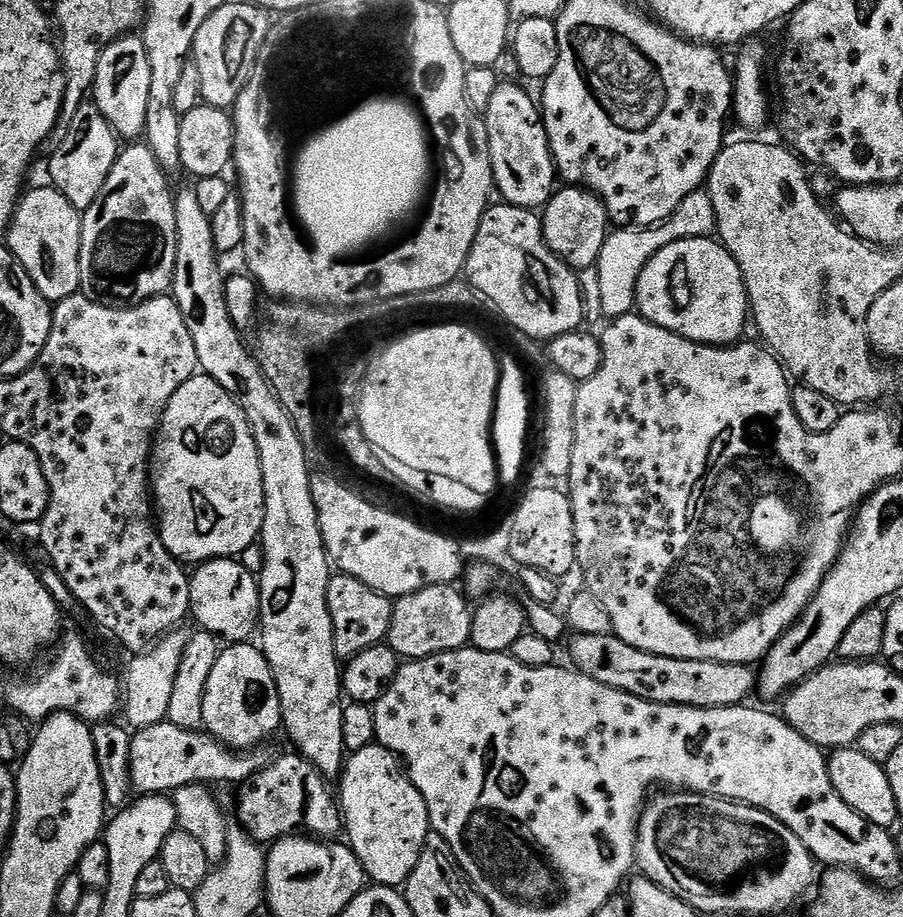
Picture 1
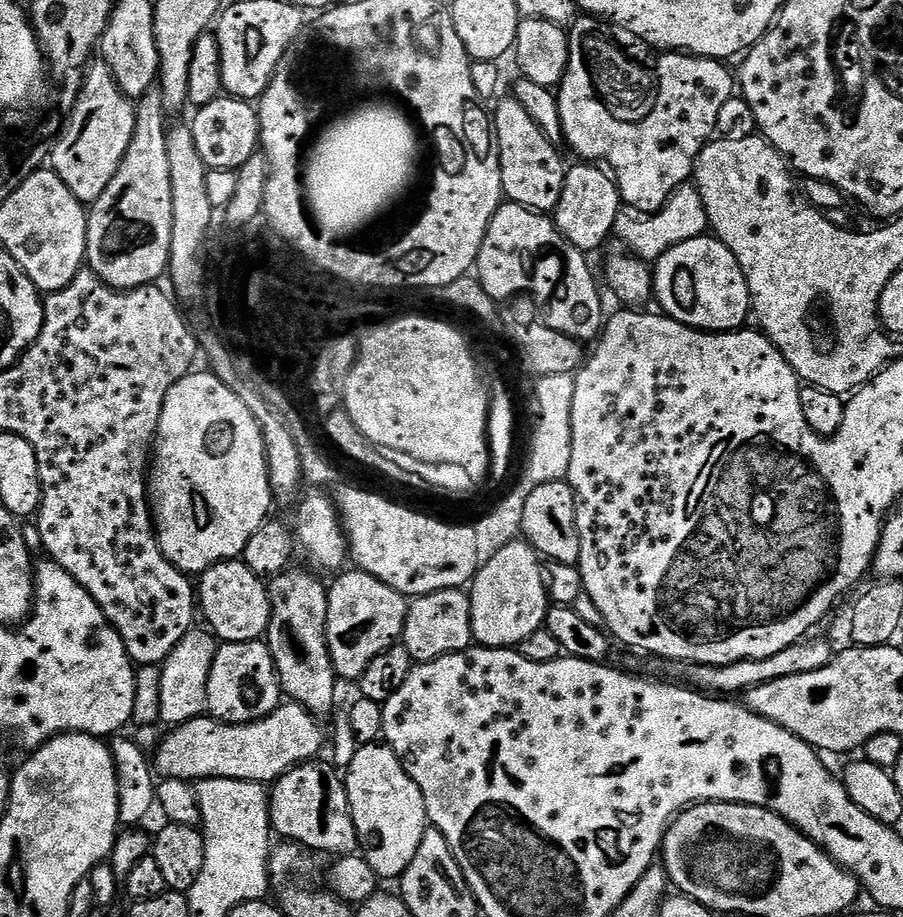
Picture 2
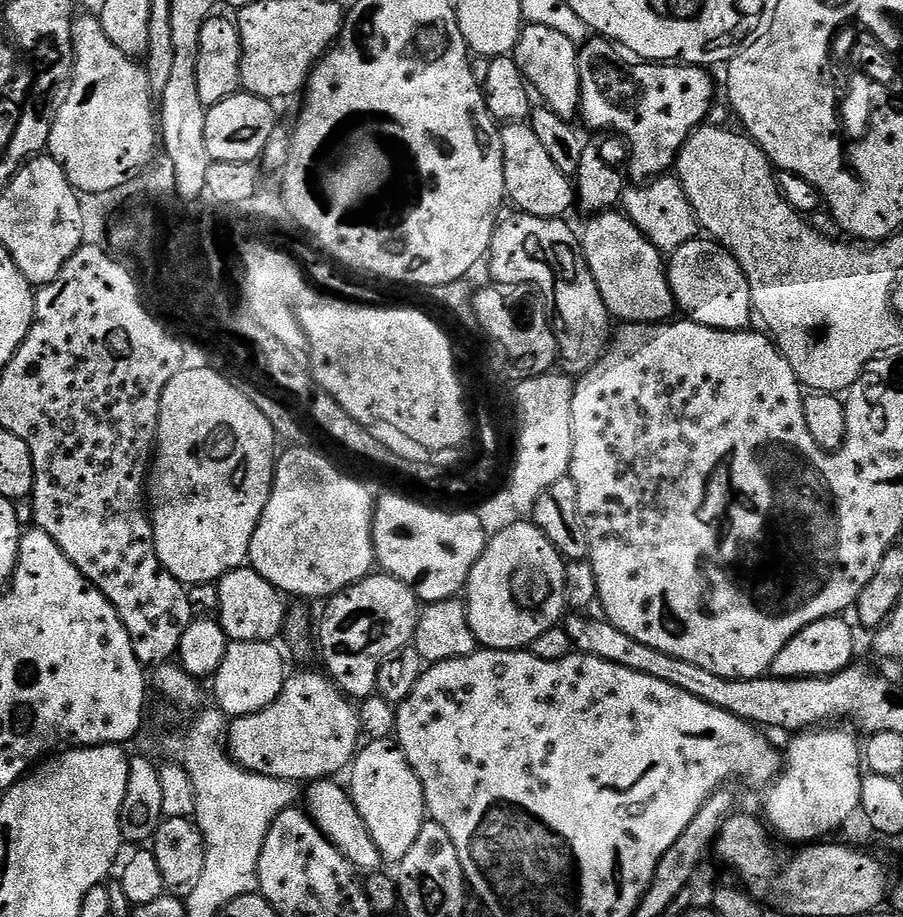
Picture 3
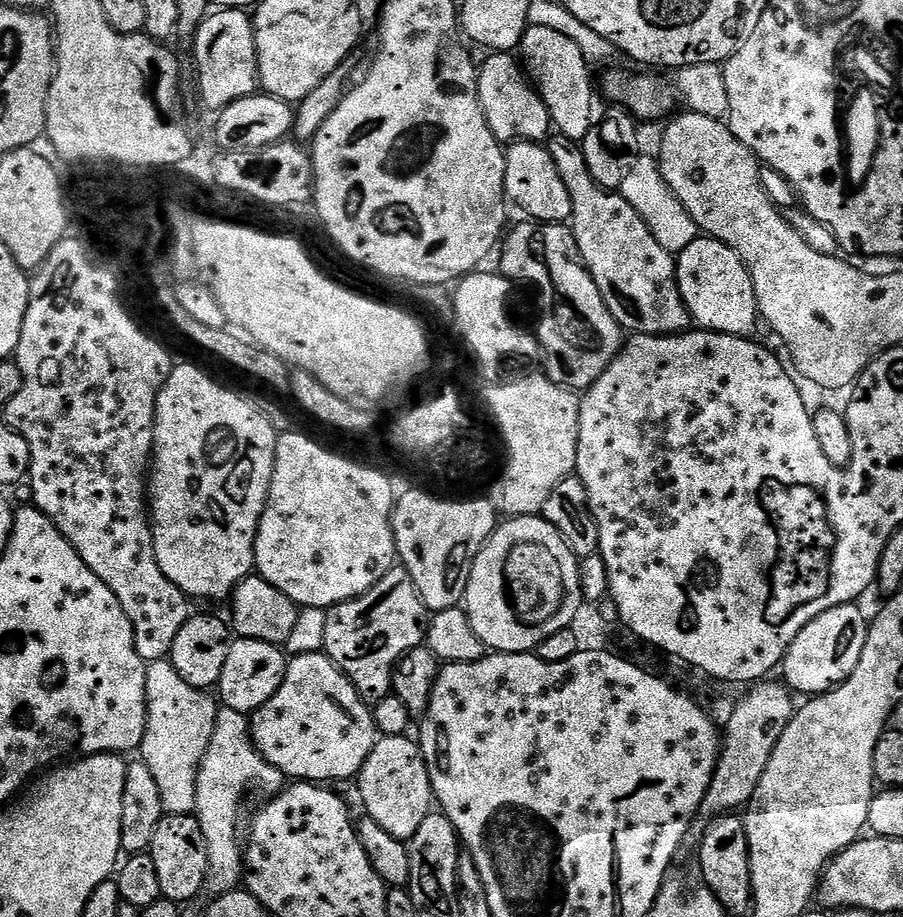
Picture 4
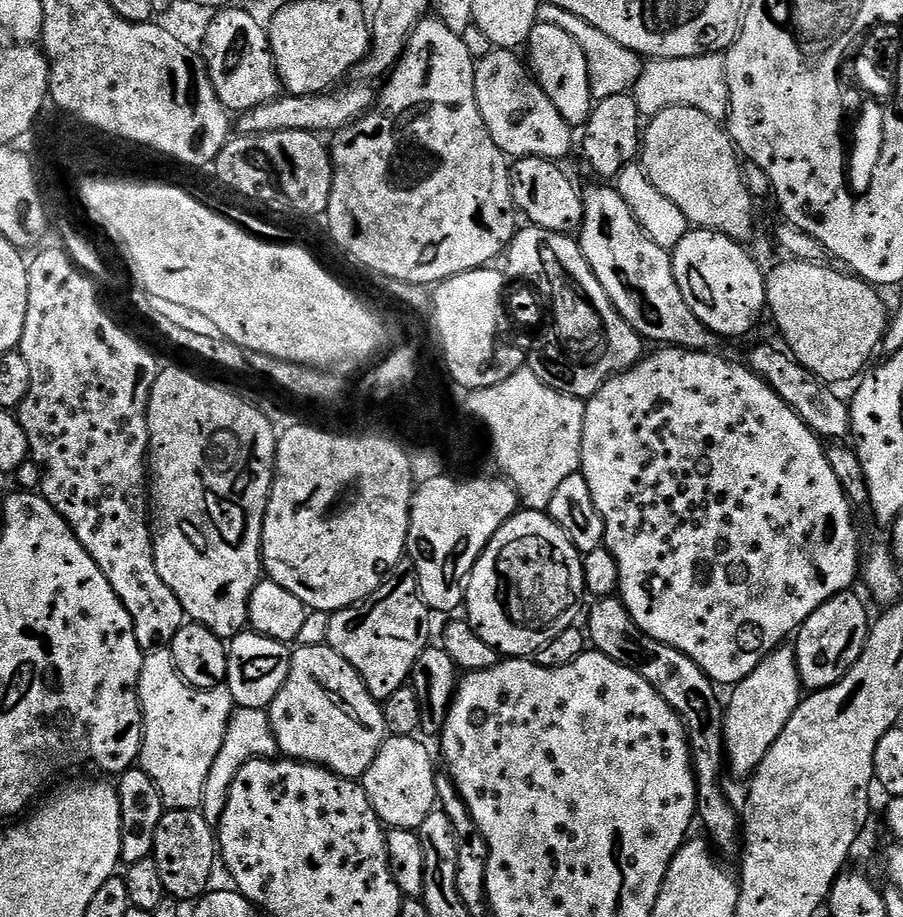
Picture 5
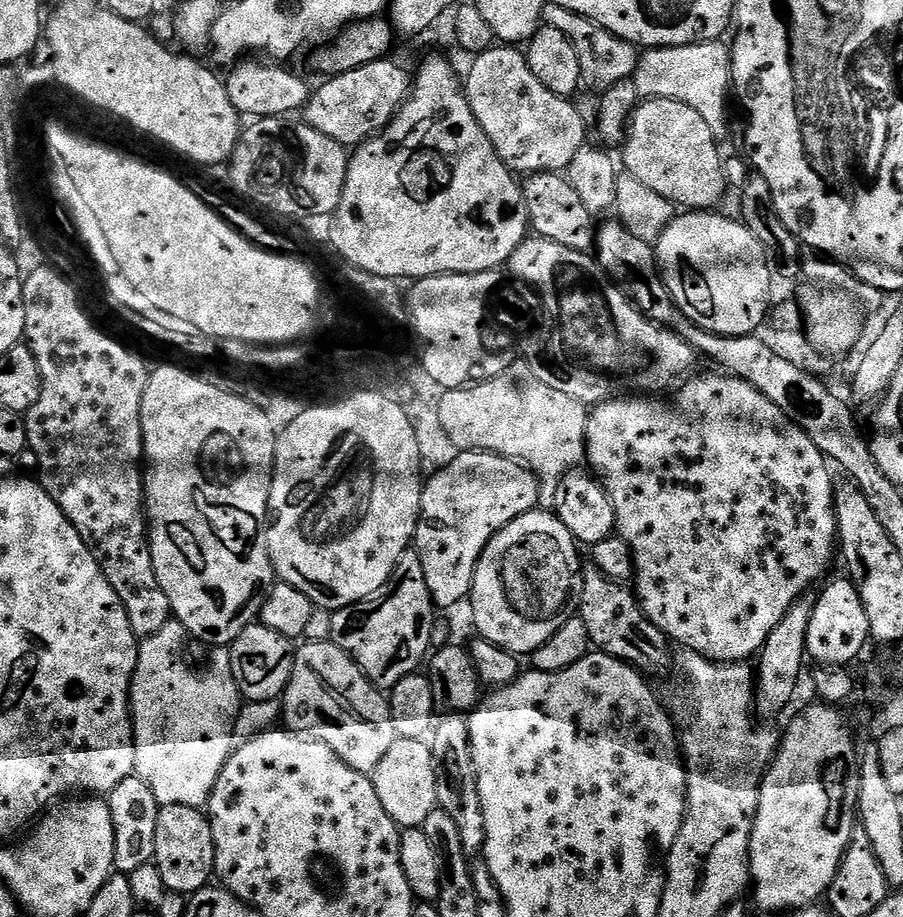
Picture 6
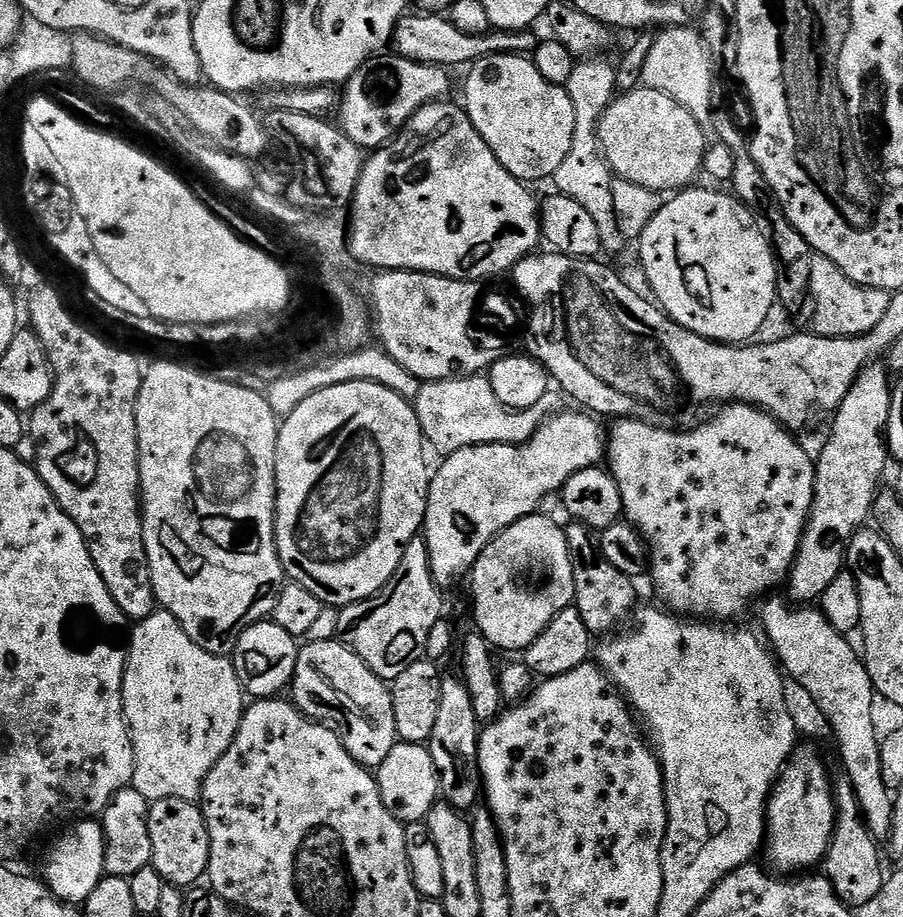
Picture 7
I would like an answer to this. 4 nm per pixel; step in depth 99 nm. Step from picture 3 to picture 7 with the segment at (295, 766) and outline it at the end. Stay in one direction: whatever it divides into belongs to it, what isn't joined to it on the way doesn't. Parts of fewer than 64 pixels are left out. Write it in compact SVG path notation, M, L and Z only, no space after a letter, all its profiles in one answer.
M339 639L308 642L301 647L296 675L290 685L290 699L311 720L335 728L346 750L369 770L386 762L386 754L398 742L389 681L376 674Z

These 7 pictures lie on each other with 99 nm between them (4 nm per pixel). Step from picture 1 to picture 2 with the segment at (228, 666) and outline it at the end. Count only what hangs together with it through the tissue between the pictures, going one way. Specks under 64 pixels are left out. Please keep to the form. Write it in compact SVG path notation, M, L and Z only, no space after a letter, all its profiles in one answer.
M263 639L250 642L221 643L216 650L214 666L210 670L208 683L208 712L223 724L249 724L255 720L269 716L282 703L282 689L280 675L276 672L276 663L267 643Z

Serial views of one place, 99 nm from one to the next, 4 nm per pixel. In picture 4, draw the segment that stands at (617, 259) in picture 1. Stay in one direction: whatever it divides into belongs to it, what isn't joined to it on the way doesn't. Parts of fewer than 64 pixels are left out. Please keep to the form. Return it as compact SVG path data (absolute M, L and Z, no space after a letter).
M640 156L635 160L636 157L629 163L626 178L622 178L622 186L618 189L620 196L626 198L626 202L630 202L634 210L638 210L638 218L646 222L646 230L654 234L662 250L679 254L682 250L686 250L686 246L690 246L690 242L694 242L701 235L700 228L694 222L694 218L690 218L686 206L682 206L674 190L670 190L666 178L662 178L657 157Z

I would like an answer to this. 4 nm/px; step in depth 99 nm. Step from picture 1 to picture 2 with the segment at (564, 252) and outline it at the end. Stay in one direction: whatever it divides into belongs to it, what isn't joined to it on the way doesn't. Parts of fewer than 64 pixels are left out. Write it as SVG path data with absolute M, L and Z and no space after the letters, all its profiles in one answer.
M576 162L573 168L571 165L565 171L562 198L556 207L554 219L556 229L578 251L593 254L607 242L608 236L610 240L616 231L616 219L621 210L620 187L603 167L592 162Z

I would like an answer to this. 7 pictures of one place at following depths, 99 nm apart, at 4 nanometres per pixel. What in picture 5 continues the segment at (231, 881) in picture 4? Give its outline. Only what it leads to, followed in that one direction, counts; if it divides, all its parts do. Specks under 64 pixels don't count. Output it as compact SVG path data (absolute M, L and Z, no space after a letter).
M234 707L226 726L225 738L222 739L221 750L214 758L214 764L211 766L205 782L202 811L209 824L213 826L219 824L222 814L226 810L230 786L234 786L234 778L238 778L238 770L242 770L242 766L246 766L246 762L266 760L275 757L277 752L276 739L267 711L263 708Z

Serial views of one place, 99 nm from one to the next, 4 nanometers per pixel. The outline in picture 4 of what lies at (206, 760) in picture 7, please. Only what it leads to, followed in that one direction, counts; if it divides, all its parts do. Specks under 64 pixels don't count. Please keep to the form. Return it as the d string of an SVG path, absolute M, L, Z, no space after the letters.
M168 660L151 661L147 665L146 692L147 728L140 747L141 761L157 779L165 813L191 816L196 810L197 770L213 736L217 701L207 691L184 682Z

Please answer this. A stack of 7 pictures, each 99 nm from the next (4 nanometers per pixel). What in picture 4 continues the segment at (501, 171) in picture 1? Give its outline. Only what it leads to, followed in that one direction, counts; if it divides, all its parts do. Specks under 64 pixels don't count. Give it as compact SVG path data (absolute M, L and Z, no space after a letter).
M518 140L507 145L504 161L504 190L509 201L512 200L525 212L525 217L542 224L564 224L571 221L572 203L562 177L558 175L558 166L550 158L543 143L530 140Z

